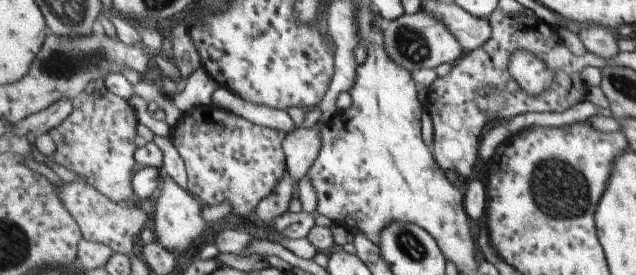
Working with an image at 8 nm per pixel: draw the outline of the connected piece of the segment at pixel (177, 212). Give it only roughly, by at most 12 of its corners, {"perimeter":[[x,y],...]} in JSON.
{"perimeter":[[165,175],[155,240],[182,257],[205,230],[201,202]]}

